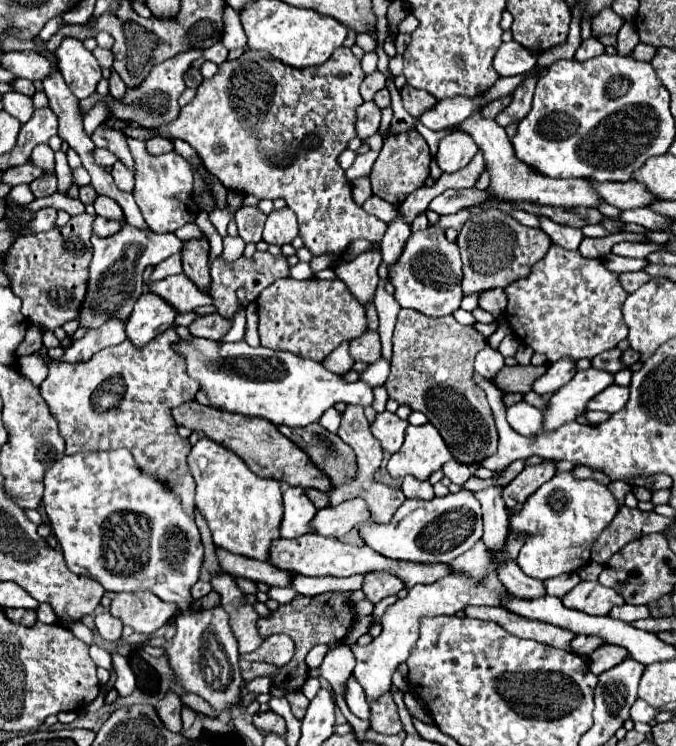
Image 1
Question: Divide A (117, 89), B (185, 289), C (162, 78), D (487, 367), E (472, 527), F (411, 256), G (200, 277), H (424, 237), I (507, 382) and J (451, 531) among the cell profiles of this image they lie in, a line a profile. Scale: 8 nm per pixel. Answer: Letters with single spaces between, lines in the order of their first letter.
A
B
C
D
E J
F H
G
I

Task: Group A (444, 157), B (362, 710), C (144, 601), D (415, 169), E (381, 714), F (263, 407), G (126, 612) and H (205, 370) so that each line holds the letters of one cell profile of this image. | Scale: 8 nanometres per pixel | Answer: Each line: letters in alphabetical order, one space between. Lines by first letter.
A
B
C G
D
E
F H

